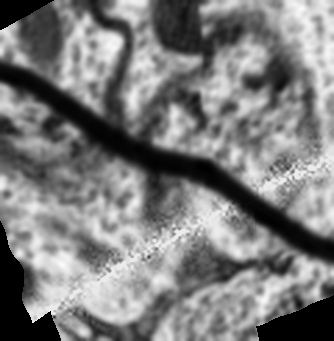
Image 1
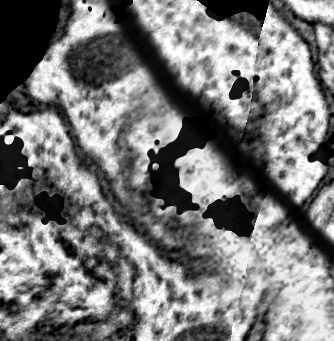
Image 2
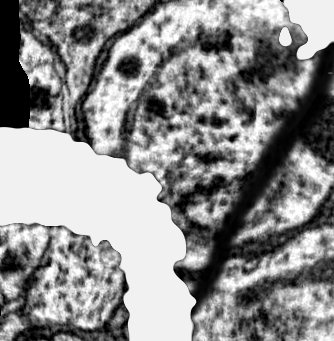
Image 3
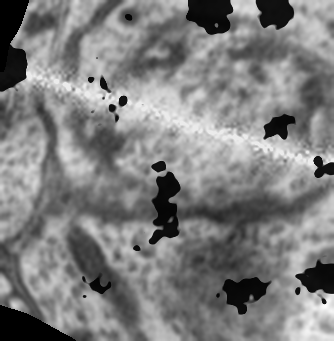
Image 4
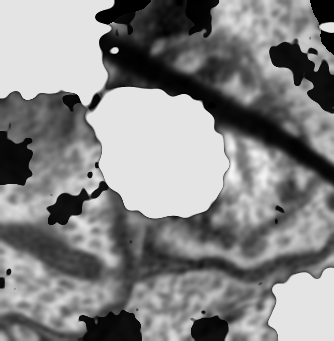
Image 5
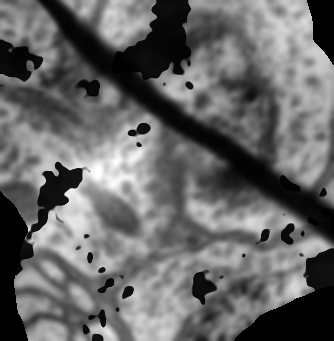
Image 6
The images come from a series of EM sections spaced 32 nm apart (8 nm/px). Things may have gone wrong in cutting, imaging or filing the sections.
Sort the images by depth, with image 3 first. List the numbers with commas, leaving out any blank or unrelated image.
3, 5, 4, 1, 6, 2

